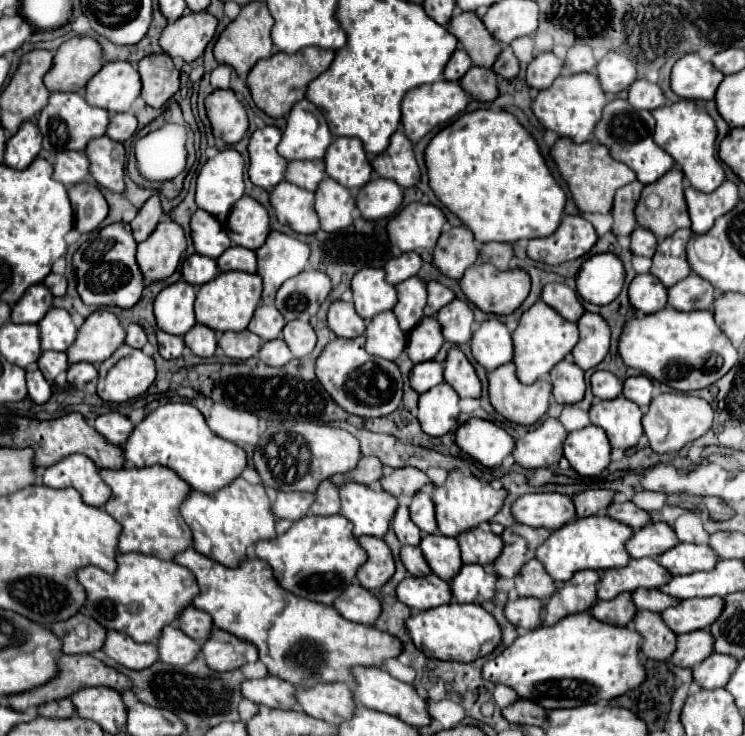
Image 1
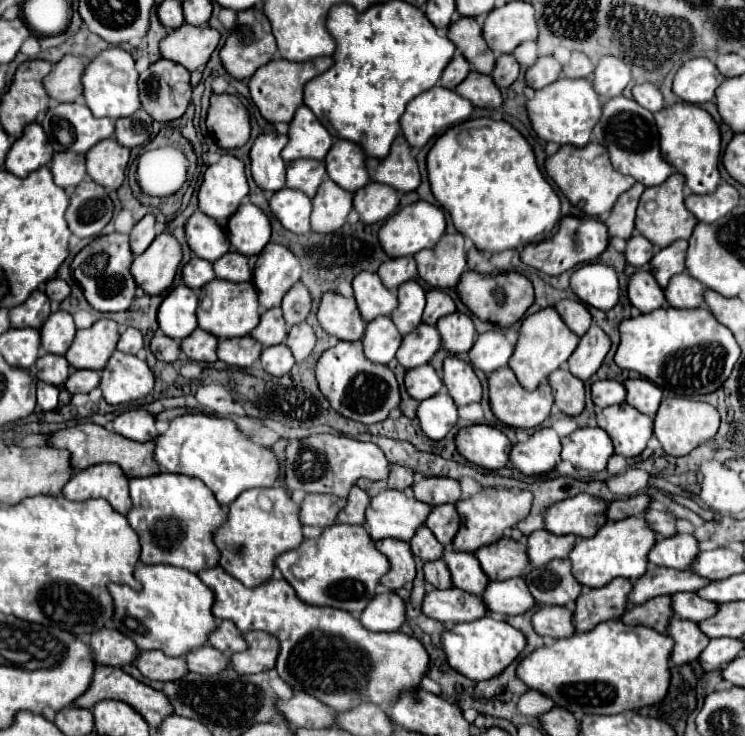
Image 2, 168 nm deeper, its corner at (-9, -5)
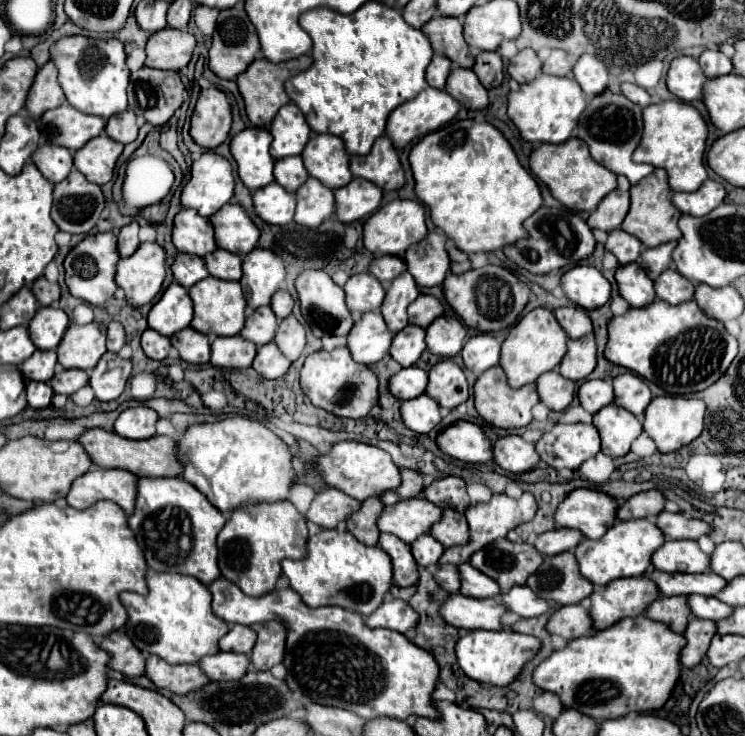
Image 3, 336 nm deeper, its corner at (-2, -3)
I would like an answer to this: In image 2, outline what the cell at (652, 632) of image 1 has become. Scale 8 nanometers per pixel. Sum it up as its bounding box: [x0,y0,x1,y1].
[668,617,708,665]

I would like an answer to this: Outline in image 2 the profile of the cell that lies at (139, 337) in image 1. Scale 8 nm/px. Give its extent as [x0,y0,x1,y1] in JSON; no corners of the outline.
[118,327,144,355]

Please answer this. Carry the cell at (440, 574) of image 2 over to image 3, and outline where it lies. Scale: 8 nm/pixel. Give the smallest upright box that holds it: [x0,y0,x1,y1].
[435,565,461,593]

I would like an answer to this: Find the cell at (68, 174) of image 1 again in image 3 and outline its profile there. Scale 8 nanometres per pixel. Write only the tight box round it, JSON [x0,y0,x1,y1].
[31,143,73,183]

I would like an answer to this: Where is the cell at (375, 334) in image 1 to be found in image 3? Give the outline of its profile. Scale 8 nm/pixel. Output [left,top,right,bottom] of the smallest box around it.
[347,311,393,365]

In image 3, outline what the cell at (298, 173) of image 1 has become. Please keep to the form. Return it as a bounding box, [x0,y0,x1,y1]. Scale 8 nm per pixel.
[273,155,307,193]

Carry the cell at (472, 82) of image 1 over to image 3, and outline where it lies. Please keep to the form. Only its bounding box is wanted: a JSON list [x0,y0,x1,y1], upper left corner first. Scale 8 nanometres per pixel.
[445,67,489,109]

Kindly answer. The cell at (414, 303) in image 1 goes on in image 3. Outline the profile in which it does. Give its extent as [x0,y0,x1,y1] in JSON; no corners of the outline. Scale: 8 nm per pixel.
[381,271,419,333]

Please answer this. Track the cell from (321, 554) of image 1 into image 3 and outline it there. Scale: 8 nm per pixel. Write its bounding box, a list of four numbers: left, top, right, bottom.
[281,529,393,617]

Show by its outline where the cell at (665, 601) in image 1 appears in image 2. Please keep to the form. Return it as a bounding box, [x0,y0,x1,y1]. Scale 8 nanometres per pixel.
[670,593,716,623]

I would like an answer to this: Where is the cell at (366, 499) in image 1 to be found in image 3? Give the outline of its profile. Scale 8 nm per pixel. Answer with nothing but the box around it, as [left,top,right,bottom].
[379,497,443,543]

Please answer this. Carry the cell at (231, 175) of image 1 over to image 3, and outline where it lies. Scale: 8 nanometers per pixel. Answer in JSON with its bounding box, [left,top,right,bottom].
[181,153,233,217]

